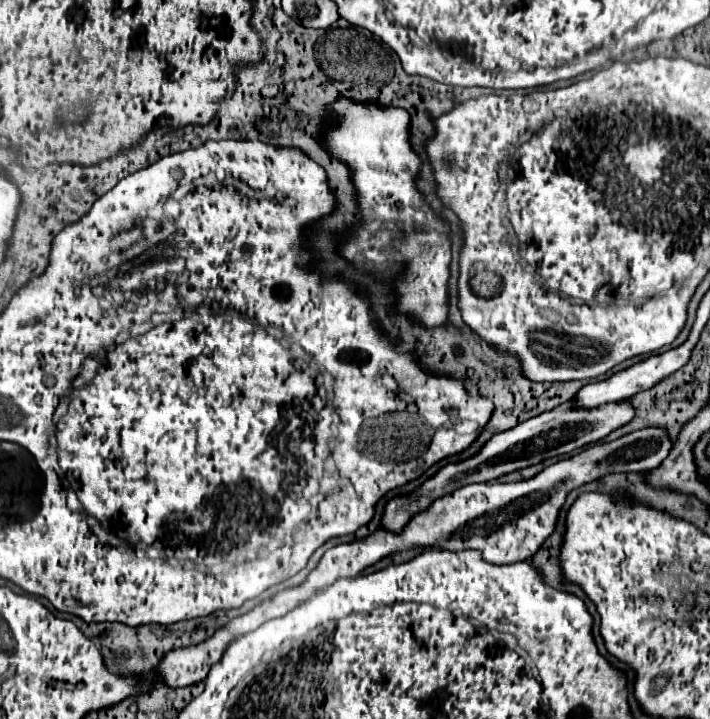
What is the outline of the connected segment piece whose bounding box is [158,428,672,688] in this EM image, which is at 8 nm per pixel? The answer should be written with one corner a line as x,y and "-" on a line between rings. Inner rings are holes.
644,428
630,432
618,440
594,444
580,454
558,460
556,464
544,468
530,480
520,480
512,484
470,484
460,490
456,490
452,496
444,496
436,500
426,512
420,512
410,520
410,524
404,528
402,534
392,534
386,530
376,530
368,538
354,540
348,544
338,544
330,548
320,564
310,572
308,580
298,586
284,590
276,594
270,600
264,600
254,610
250,610
244,616
234,618
230,624
226,624
222,630
218,630
212,638
198,646
178,648
164,656
164,660
158,666
158,676
166,680
172,688
196,684
206,678
212,664
216,664
228,644
252,630
256,630
260,624
280,618
294,610
298,604
310,600
314,592
324,590
338,578
354,578
358,576
366,566
372,566
384,556
390,556
396,550
406,550
414,546
422,548
440,548
440,550
480,550
482,558
490,564
514,564
530,558
544,540
556,530
556,522
560,516
560,510
568,498
568,494
574,488
580,488
588,482
594,482
598,478
604,478
608,474
616,472
644,472
656,468
666,456
672,446
672,440
666,436
666,430
662,428

